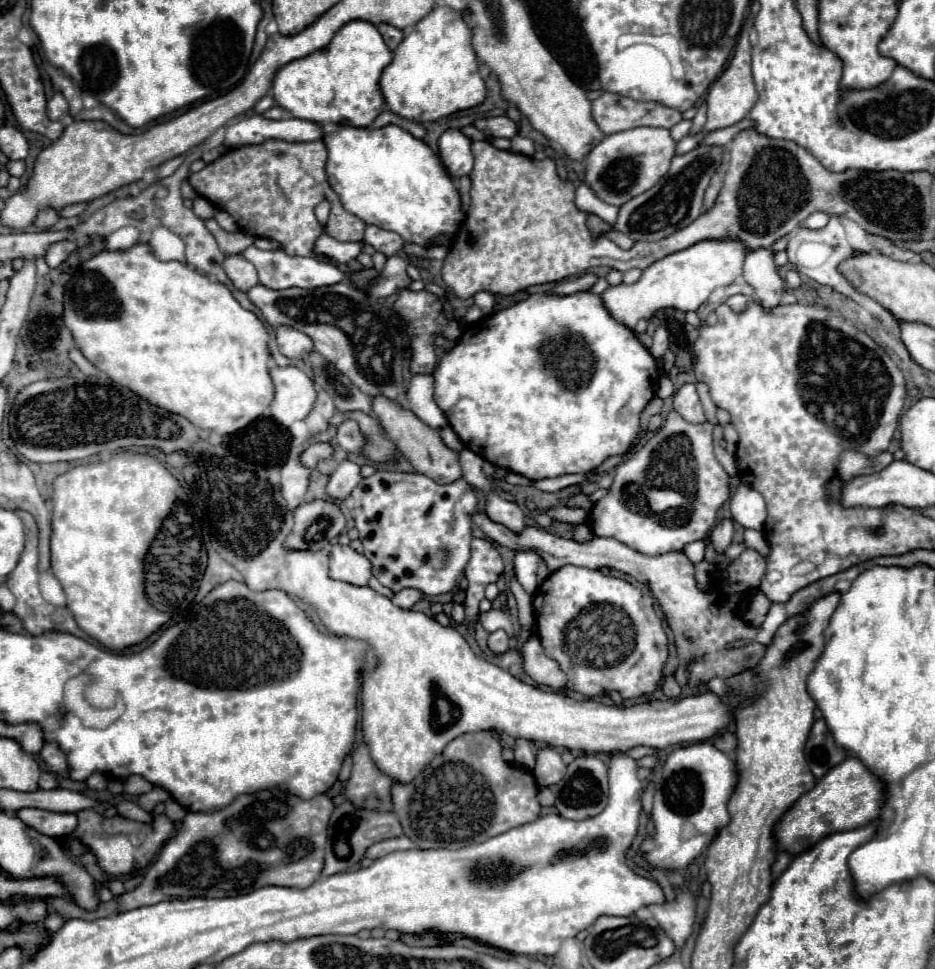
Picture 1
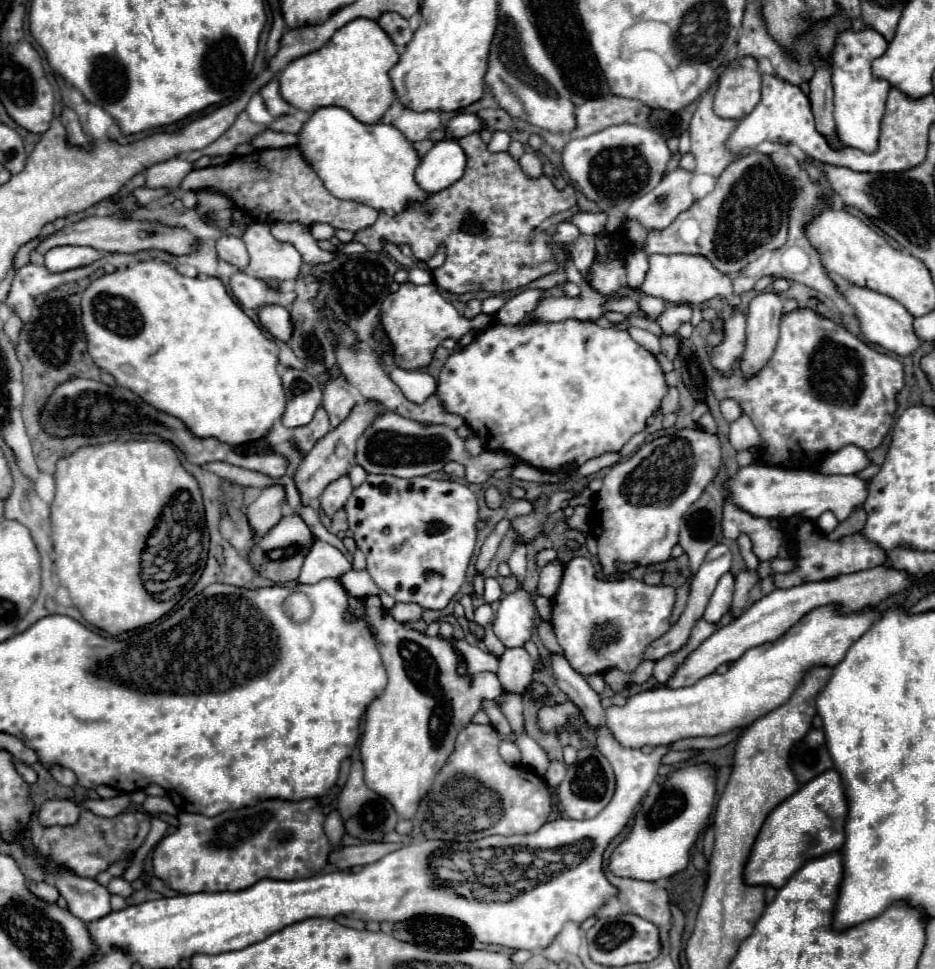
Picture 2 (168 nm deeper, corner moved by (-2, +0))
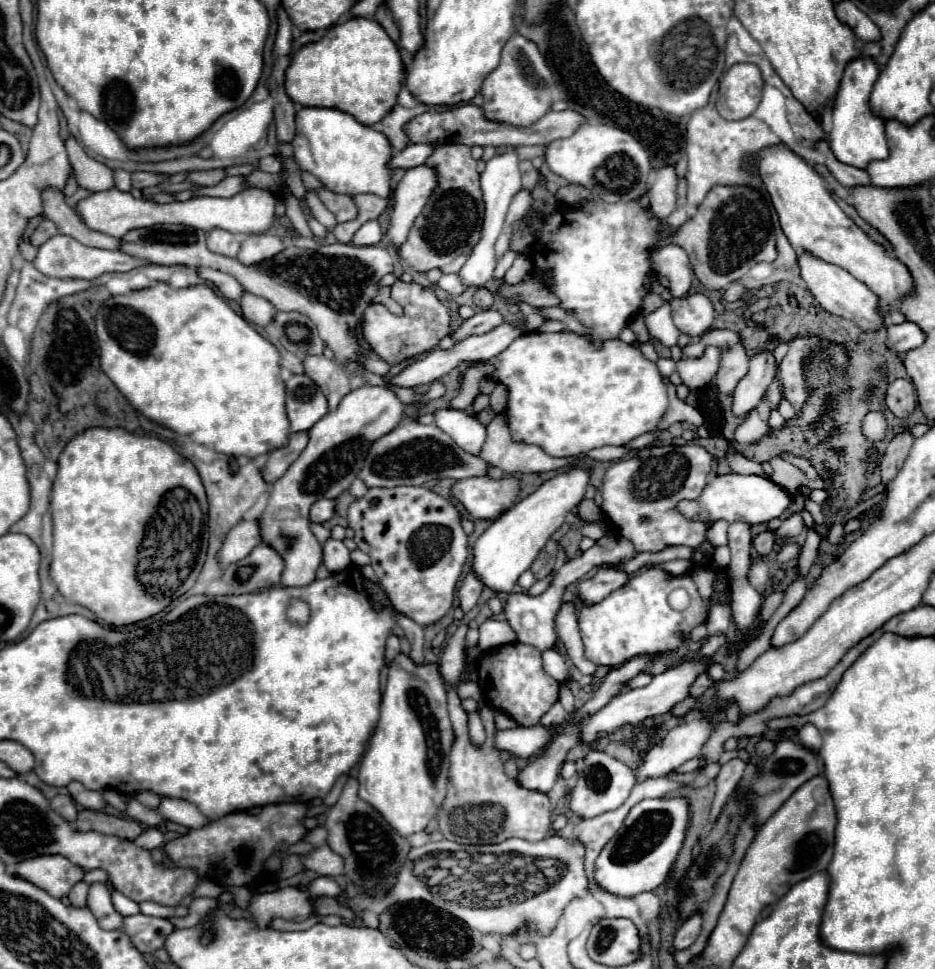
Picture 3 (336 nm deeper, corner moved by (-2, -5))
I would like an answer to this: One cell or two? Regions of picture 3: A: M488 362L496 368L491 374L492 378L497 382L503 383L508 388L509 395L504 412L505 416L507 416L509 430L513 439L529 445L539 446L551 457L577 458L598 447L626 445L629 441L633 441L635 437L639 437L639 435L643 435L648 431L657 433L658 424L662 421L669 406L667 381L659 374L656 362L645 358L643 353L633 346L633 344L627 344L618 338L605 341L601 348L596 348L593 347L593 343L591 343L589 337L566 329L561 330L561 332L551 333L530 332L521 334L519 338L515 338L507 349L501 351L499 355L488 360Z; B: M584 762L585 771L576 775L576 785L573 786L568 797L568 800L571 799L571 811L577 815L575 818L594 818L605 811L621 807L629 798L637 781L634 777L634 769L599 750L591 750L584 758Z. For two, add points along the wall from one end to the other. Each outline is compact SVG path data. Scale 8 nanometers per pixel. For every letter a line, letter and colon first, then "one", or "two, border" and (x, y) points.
A: one
B: one

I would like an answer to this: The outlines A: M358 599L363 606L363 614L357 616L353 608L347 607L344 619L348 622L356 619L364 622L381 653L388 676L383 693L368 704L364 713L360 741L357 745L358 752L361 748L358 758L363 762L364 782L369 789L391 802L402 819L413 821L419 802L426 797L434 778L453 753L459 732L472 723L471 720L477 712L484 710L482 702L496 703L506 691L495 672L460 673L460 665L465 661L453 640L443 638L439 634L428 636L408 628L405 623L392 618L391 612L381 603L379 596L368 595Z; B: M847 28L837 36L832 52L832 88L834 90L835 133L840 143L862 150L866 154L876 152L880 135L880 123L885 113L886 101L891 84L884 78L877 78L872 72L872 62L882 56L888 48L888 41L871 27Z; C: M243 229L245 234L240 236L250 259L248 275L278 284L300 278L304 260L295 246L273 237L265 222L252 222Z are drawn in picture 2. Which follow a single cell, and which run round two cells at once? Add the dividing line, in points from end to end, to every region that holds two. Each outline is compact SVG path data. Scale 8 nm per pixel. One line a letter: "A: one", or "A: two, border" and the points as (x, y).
A: one
B: one
C: one

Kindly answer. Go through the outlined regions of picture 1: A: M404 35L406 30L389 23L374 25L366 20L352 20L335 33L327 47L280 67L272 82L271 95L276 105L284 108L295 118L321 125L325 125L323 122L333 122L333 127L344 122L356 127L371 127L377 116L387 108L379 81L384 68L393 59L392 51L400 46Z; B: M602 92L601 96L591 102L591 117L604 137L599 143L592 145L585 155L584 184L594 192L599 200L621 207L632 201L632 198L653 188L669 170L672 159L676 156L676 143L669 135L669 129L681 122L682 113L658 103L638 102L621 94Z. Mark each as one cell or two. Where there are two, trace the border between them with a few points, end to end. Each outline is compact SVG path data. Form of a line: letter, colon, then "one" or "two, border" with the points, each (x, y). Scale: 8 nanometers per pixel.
A: two, border (376, 25), (375, 27), (382, 40), (391, 51)
B: two, border (668, 129), (665, 127), (641, 125), (604, 135)

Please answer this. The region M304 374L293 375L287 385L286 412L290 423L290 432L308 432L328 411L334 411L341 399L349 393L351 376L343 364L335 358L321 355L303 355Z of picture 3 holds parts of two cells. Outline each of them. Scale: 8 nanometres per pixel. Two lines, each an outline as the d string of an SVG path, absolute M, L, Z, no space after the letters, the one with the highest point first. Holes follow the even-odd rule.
M303 355L304 375L310 377L328 401L328 410L334 411L341 399L349 393L351 376L343 364L335 358L328 359L321 355Z
M304 374L293 375L285 385L290 432L308 432L329 411L327 398Z

